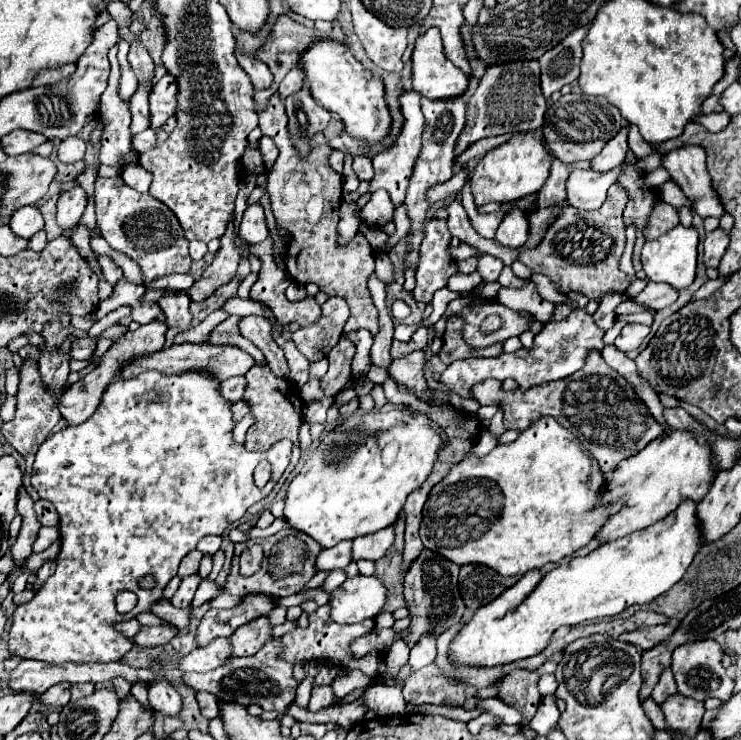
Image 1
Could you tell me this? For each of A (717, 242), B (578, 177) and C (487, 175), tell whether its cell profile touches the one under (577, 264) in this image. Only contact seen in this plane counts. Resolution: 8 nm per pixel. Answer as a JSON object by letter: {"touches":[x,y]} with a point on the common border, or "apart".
{"A":"apart","B":{"touches":[592,209]},"C":"apart"}

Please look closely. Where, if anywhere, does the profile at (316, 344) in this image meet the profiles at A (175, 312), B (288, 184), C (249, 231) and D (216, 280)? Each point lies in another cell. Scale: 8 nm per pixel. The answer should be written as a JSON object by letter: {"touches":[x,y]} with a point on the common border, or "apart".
{"A":"apart","B":{"touches":[348,307]},"C":"apart","D":"apart"}

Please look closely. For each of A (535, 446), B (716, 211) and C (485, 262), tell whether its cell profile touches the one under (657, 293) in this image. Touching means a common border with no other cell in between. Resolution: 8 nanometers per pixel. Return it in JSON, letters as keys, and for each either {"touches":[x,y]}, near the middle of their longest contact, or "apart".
{"A":"apart","B":"apart","C":"apart"}

